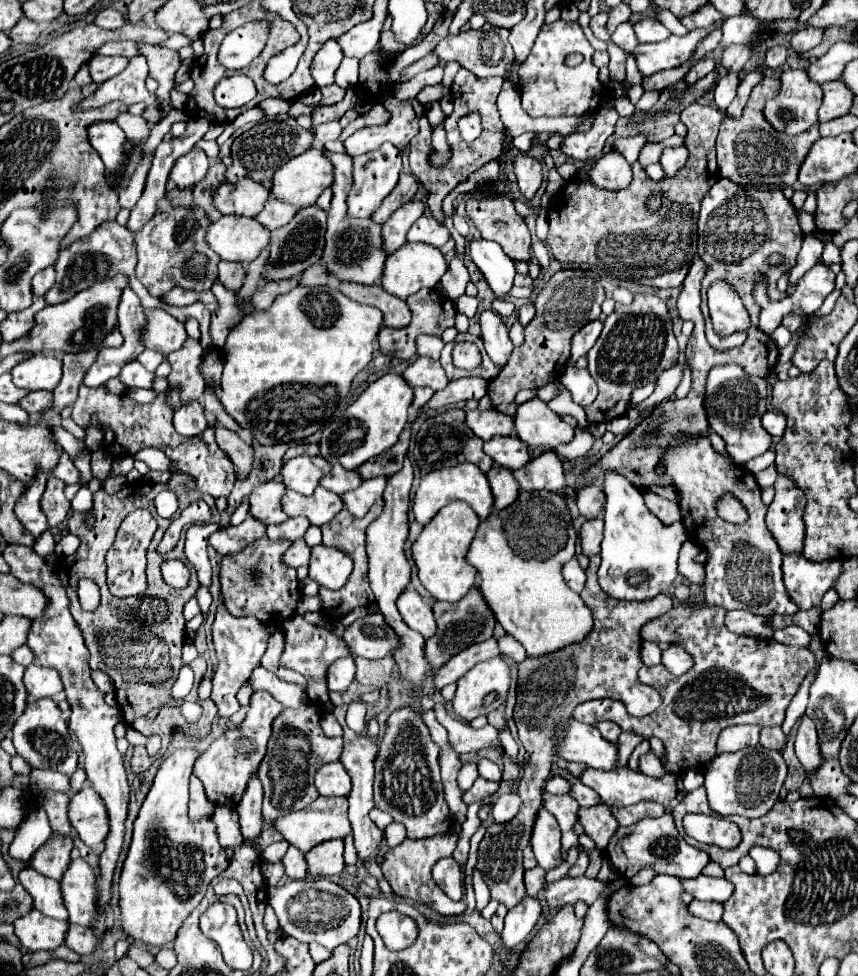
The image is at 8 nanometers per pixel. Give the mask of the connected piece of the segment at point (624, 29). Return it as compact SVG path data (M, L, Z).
M630 22L620 24L620 26L614 30L614 34L612 34L612 42L614 42L616 46L620 46L624 52L632 52L632 50L638 46L638 40L636 40L636 36L634 36L632 24L630 24Z

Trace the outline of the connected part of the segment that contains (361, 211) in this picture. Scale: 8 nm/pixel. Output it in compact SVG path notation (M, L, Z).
M382 144L382 148L368 152L366 156L356 156L352 168L352 188L348 192L348 216L350 218L370 218L374 210L382 204L382 200L392 192L398 182L398 174L402 168L402 156L392 144Z

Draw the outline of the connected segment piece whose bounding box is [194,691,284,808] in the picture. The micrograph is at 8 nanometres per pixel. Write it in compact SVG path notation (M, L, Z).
M255 691L250 700L250 710L248 710L240 730L228 730L226 734L222 734L196 760L194 774L202 780L210 802L226 804L230 808L234 808L238 804L238 800L242 798L242 792L246 788L246 780L250 780L250 772L254 772L254 768L260 766L260 762L266 754L266 744L272 734L272 722L283 708L283 705L276 701L270 693Z

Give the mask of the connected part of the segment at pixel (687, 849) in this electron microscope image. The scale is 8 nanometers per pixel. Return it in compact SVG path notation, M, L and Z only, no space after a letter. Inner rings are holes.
M664 812L660 818L644 818L628 828L618 828L614 832L616 842L612 842L604 854L608 852L608 858L616 872L624 878L632 878L642 868L652 868L656 874L670 874L676 878L694 878L702 872L702 868L708 864L708 854L686 844L684 838L678 836L678 830L674 826L672 814Z

